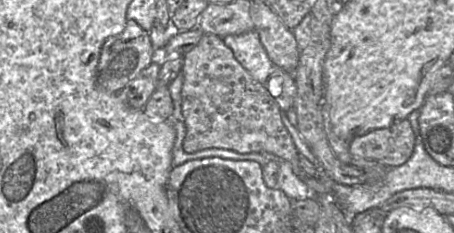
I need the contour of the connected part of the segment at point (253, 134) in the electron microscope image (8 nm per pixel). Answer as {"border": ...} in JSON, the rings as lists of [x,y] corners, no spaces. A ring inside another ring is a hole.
{"border":[[[203,33],[200,41],[186,54],[181,72],[184,81],[181,90],[182,113],[186,126],[183,148],[186,152],[195,152],[206,148],[223,148],[245,153],[267,153],[290,163],[295,175],[309,188],[312,195],[330,193],[326,184],[314,179],[300,166],[299,153],[282,122],[282,111],[269,94],[266,86],[256,81],[236,60],[232,50],[224,43],[223,38]]]}

